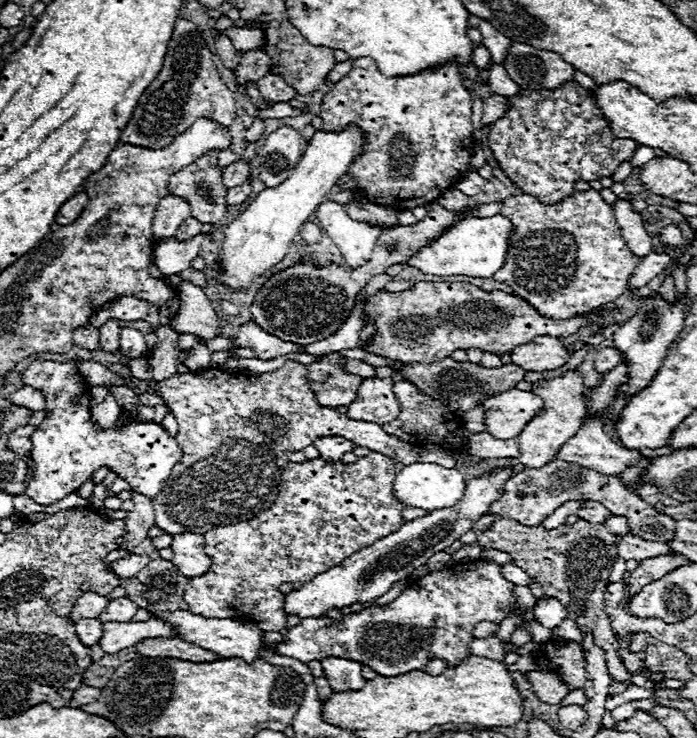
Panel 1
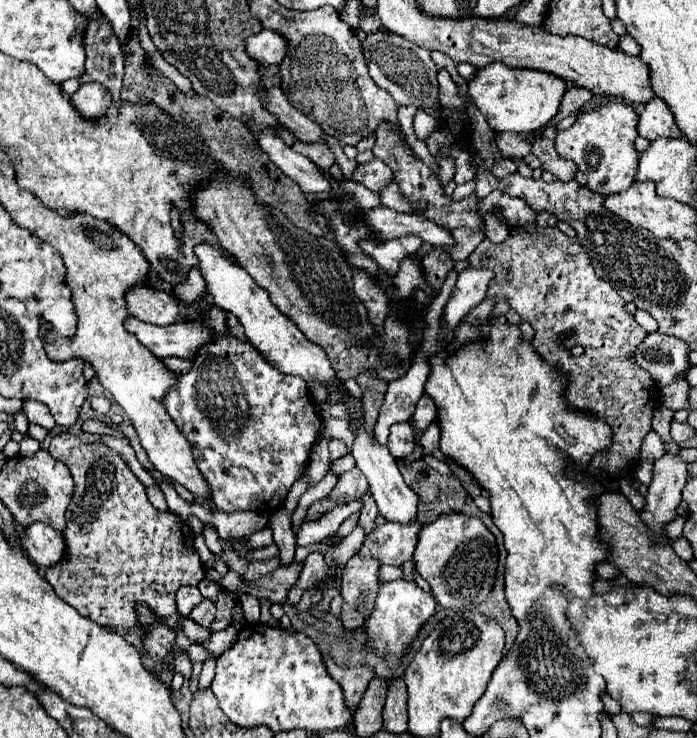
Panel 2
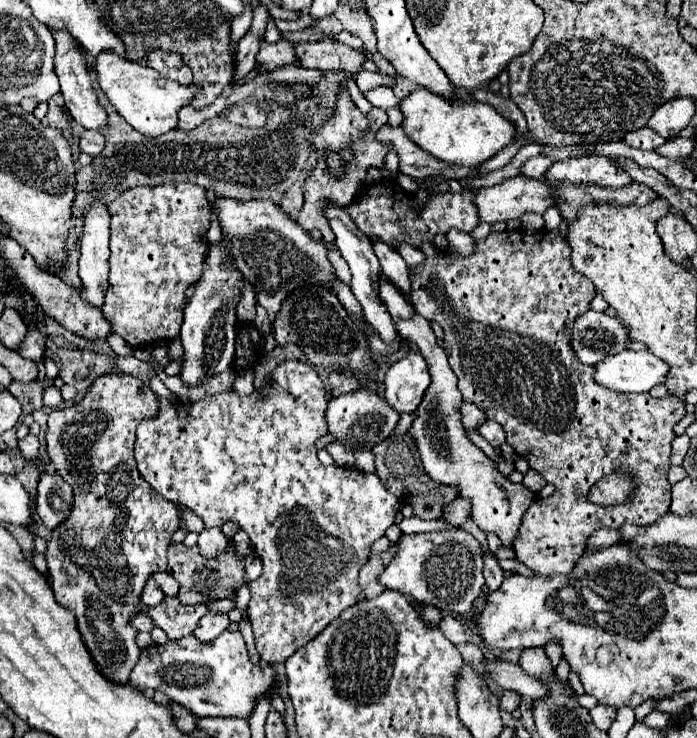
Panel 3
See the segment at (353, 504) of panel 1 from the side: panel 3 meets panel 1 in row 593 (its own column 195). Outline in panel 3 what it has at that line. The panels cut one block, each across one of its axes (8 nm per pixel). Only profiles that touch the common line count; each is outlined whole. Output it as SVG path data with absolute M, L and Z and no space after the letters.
M190 182L162 184L162 186L136 186L136 188L126 190L124 194L120 194L108 206L108 212L110 212L110 260L108 260L110 262L110 288L106 292L106 302L102 306L102 312L108 318L108 322L112 326L112 332L122 336L132 348L154 348L154 346L158 346L162 342L172 342L180 334L182 312L184 312L184 306L188 302L186 290L188 290L190 284L200 280L204 258L208 254L208 238L206 238L206 234L208 234L208 228L210 228L212 210L210 210L210 200L206 198L206 190L196 186L196 184L190 184Z

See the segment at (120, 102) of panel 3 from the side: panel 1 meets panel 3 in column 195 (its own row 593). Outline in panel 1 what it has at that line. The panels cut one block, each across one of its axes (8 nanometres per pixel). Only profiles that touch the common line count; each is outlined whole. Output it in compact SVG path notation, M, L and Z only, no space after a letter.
M86 592L82 594L76 604L72 606L72 612L70 612L70 618L72 620L80 620L80 618L96 618L102 608L106 608L108 604L108 598L106 596L100 596L100 594L94 594L94 592Z

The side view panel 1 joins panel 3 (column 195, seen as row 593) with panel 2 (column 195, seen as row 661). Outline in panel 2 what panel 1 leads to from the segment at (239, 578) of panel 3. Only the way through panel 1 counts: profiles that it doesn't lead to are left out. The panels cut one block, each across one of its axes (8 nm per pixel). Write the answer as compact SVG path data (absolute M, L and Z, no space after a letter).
M204 598L198 606L192 608L190 618L192 618L194 622L198 622L200 626L208 628L208 626L212 624L212 620L214 620L214 614L216 614L216 606L214 606L214 602L212 602L210 598Z

